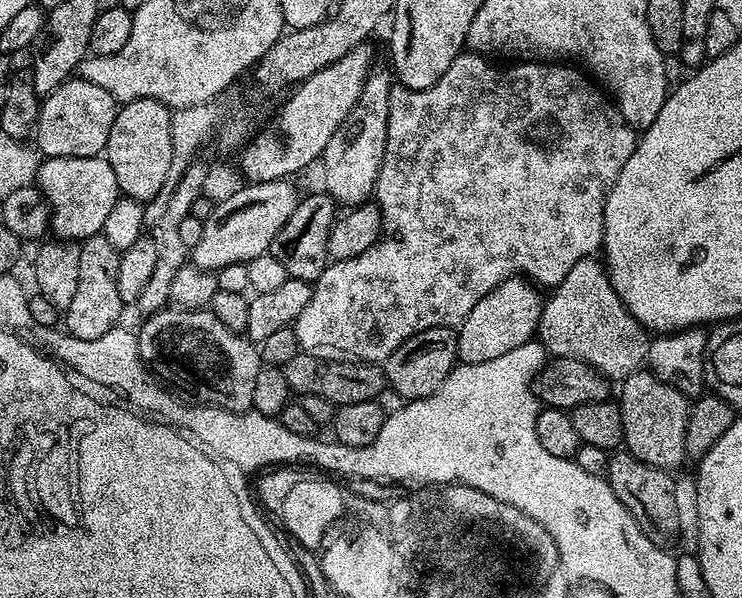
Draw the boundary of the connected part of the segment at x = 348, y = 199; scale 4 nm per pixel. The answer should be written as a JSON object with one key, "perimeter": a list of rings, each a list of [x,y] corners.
{"perimeter":[[[373,67],[366,82],[362,86],[362,94],[358,94],[358,102],[354,102],[354,110],[346,114],[346,122],[334,130],[334,138],[326,142],[326,150],[322,157],[324,164],[324,184],[329,196],[344,206],[355,206],[365,203],[375,193],[378,170],[384,161],[386,138],[388,137],[388,115],[390,114],[390,94],[394,87],[394,72],[391,67]]]}

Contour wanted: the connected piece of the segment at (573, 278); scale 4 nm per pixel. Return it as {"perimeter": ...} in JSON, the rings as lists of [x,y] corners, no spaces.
{"perimeter":[[[583,256],[574,264],[573,269],[566,274],[562,282],[556,285],[545,301],[543,312],[539,318],[537,335],[549,355],[580,359],[599,371],[606,379],[614,382],[622,382],[629,374],[637,371],[643,365],[641,362],[648,350],[647,367],[662,382],[674,386],[682,395],[689,398],[699,397],[706,388],[704,370],[708,332],[703,327],[697,326],[684,328],[681,332],[660,334],[653,339],[656,341],[648,348],[648,339],[650,338],[647,329],[644,329],[626,310],[625,304],[618,298],[617,292],[609,281],[603,263],[597,257]]]}

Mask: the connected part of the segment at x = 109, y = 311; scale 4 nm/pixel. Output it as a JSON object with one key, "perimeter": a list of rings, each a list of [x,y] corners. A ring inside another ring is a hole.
{"perimeter":[[[102,234],[86,238],[80,244],[78,254],[78,290],[63,313],[62,324],[69,336],[74,338],[102,338],[106,330],[121,323],[120,311],[126,308],[119,296],[118,270],[121,253]],[[65,324],[65,325],[64,325]]]}

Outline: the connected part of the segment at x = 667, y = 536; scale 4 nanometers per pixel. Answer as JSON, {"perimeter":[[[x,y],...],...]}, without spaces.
{"perimeter":[[[627,450],[617,451],[609,459],[606,473],[610,490],[614,490],[618,502],[630,510],[643,532],[661,546],[671,545],[671,540],[680,532],[680,504],[676,501],[676,488],[668,476],[671,475],[665,469],[650,466],[631,456]]]}

